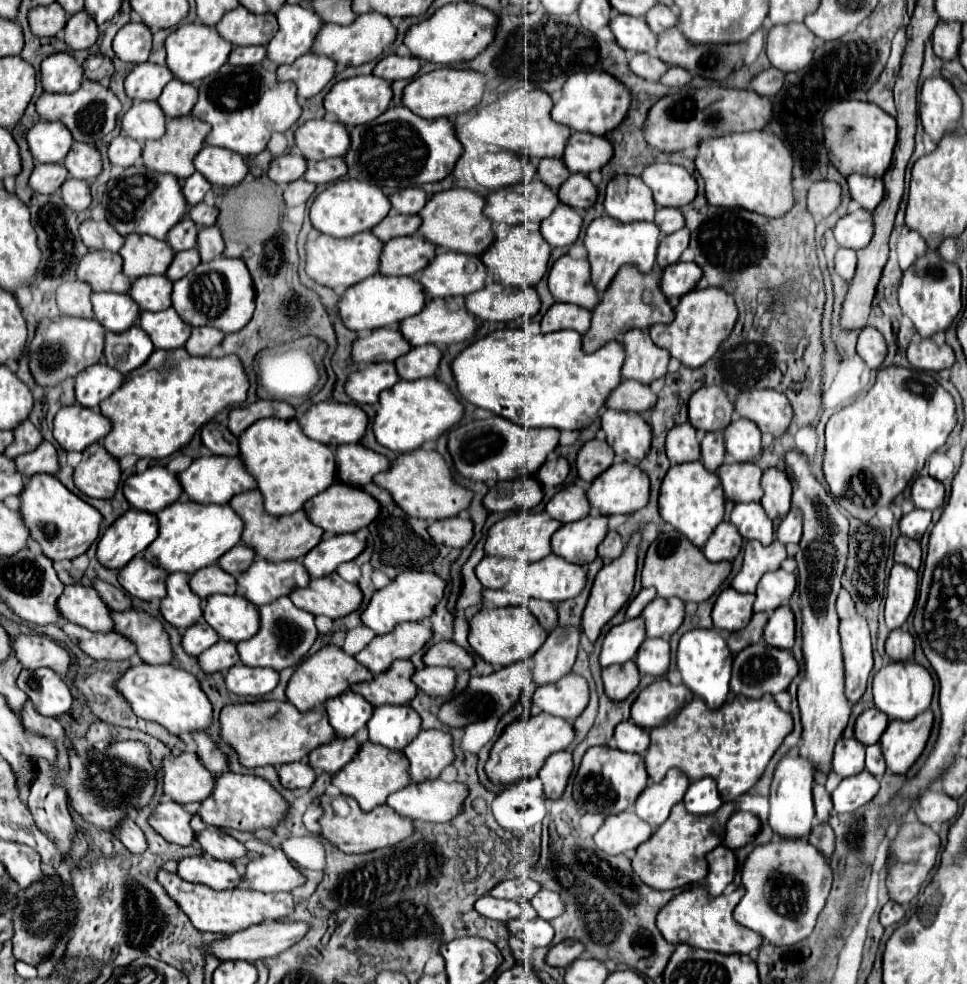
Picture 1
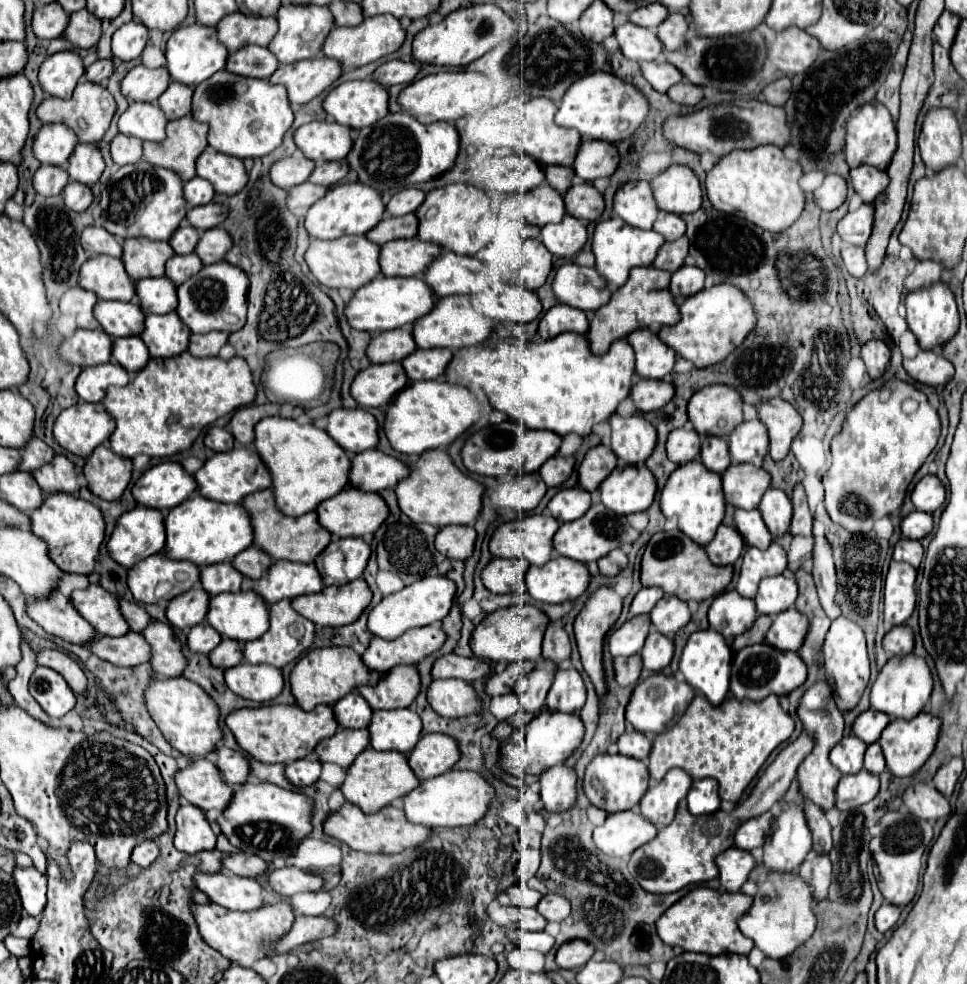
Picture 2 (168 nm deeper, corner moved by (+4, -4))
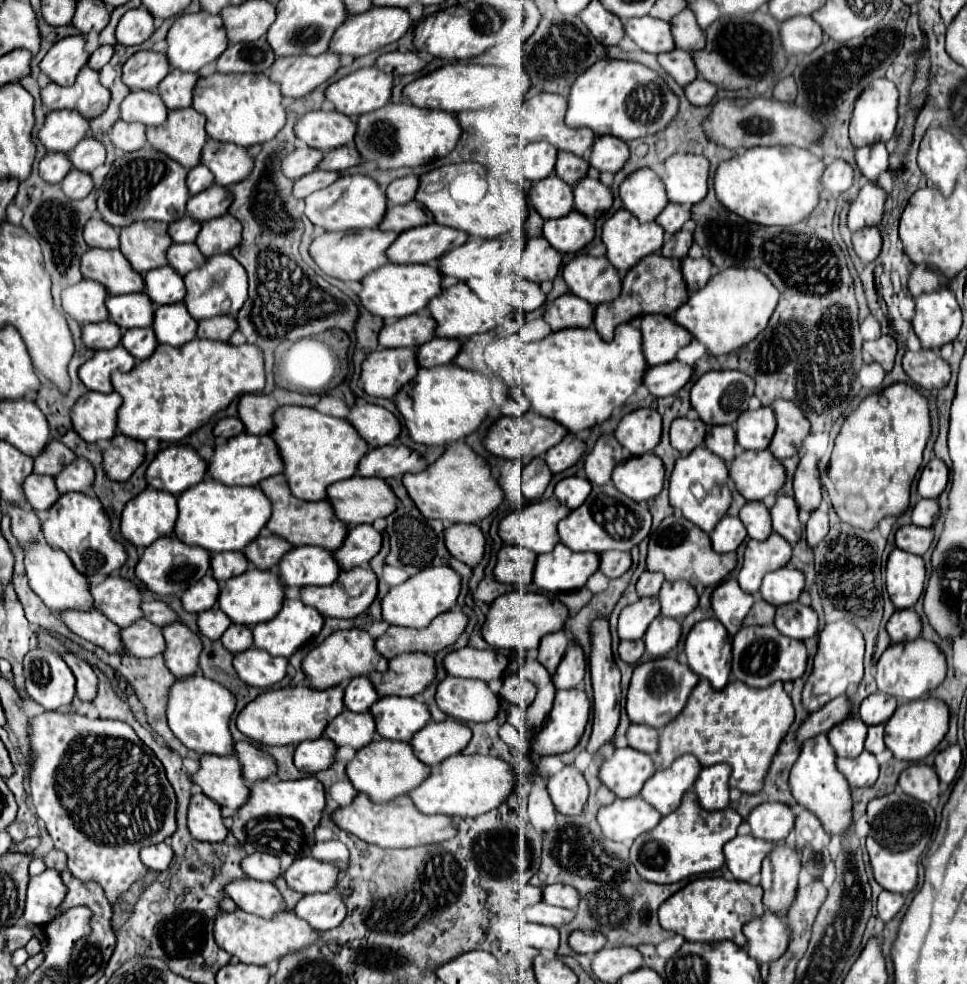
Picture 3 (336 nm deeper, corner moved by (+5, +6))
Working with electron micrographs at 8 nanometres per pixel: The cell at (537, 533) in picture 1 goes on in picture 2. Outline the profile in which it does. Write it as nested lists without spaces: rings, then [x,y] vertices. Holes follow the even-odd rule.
[[[532,514],[506,522],[492,534],[490,552],[500,558],[524,558],[534,566],[544,566],[552,556],[552,536],[560,528],[550,514]]]

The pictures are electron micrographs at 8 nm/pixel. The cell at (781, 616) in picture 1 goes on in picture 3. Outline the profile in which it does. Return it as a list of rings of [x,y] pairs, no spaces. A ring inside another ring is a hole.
[[[801,602],[783,604],[777,608],[775,626],[783,636],[807,640],[817,634],[817,614],[813,608],[803,606]]]

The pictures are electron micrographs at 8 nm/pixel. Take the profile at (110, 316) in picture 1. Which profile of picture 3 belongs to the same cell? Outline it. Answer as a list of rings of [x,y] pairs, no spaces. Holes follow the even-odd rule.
[[[123,294],[123,296],[109,296],[107,298],[109,318],[121,328],[147,328],[153,324],[153,304],[147,294]]]

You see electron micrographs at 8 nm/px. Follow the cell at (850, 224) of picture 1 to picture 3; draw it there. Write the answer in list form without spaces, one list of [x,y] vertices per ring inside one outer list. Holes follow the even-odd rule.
[[[867,182],[861,190],[857,200],[851,204],[847,214],[847,226],[851,232],[857,232],[867,226],[877,226],[883,216],[883,204],[887,200],[887,192],[881,190],[877,184]]]

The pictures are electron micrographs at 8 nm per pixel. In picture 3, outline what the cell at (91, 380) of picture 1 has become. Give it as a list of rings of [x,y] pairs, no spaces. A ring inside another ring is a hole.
[[[119,344],[117,348],[111,348],[111,350],[99,350],[91,360],[87,360],[79,368],[79,378],[89,390],[109,394],[113,392],[113,386],[109,380],[111,372],[113,370],[129,372],[133,364],[135,364],[135,358]]]

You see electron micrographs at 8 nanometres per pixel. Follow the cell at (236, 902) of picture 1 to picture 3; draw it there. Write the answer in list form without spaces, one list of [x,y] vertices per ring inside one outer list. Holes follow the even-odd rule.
[[[237,908],[235,912],[219,912],[215,916],[213,934],[219,948],[229,952],[231,956],[237,956],[245,964],[257,964],[257,966],[265,966],[271,960],[279,960],[281,956],[287,956],[295,950],[303,950],[317,940],[317,932],[291,910],[277,912],[271,920],[247,914],[241,908]]]

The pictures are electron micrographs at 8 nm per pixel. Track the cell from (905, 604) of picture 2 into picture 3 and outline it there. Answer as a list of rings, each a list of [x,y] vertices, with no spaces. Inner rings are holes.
[[[895,548],[887,560],[887,592],[897,610],[911,608],[925,586],[925,562],[921,556]]]

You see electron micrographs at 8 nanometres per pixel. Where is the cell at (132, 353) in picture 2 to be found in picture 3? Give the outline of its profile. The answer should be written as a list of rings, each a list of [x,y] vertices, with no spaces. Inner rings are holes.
[[[129,328],[123,334],[121,344],[125,346],[129,354],[135,356],[135,360],[145,360],[155,352],[157,338],[155,338],[153,328]]]

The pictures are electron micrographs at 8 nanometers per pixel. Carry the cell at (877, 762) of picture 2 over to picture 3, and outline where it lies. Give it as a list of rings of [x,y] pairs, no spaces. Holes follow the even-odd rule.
[[[883,724],[869,726],[869,734],[867,734],[867,740],[865,740],[865,750],[871,752],[871,754],[879,754],[879,752],[885,750],[885,744],[883,744]]]

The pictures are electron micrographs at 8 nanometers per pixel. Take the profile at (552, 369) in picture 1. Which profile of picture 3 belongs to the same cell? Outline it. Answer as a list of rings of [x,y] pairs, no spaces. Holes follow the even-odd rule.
[[[619,324],[619,328],[615,330],[615,338],[611,342],[605,342],[593,328],[557,330],[557,332],[551,332],[549,336],[545,336],[543,340],[537,340],[531,344],[523,344],[519,340],[519,336],[513,334],[507,338],[493,340],[485,348],[483,360],[493,374],[497,374],[499,378],[503,378],[509,384],[511,394],[513,394],[511,378],[513,378],[513,364],[515,364],[521,374],[519,388],[527,396],[531,410],[563,424],[569,432],[579,432],[579,430],[593,428],[593,426],[605,422],[611,416],[613,408],[623,406],[625,400],[641,386],[643,374],[647,370],[647,362],[641,352],[641,332],[631,324]]]

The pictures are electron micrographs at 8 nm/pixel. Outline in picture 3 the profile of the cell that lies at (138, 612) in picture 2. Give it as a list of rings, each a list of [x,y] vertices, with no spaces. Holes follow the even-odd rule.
[[[141,602],[143,618],[155,626],[165,626],[177,620],[177,614],[163,602]]]

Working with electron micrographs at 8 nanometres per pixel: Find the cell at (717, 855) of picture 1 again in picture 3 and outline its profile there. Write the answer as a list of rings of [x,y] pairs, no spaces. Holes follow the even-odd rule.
[[[737,836],[725,844],[725,864],[735,880],[747,882],[761,870],[763,858],[771,852],[771,842],[747,836]]]

